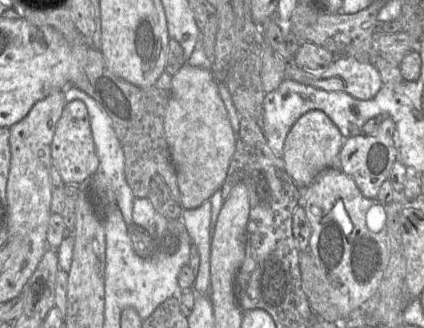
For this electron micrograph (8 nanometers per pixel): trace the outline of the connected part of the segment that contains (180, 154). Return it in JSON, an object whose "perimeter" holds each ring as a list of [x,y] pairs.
{"perimeter":[[[187,62],[172,77],[170,98],[164,118],[164,133],[172,163],[177,173],[180,205],[194,209],[220,190],[235,152],[236,139],[228,113],[218,91],[218,83],[211,70],[193,67]]]}

